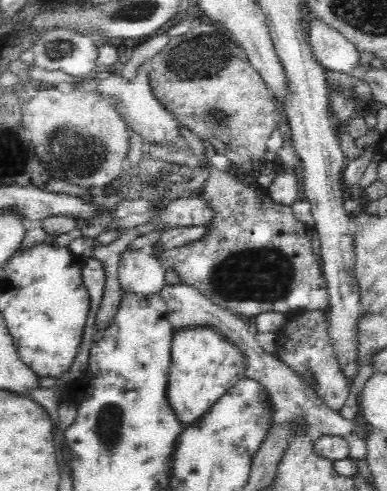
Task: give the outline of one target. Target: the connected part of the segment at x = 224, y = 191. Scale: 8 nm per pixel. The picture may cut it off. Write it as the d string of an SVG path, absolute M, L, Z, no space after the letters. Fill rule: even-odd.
M211 168L209 170L210 175L205 182L203 189L198 193L198 195L209 203L209 206L214 210L213 222L209 226L210 231L208 235L205 235L201 240L194 242L193 244L183 245L178 248L159 248L159 252L152 252L151 255L157 259L157 262L165 270L173 270L177 272L180 276L180 282L197 289L203 296L206 296L209 300L212 300L215 304L222 306L223 308L231 311L233 314L244 317L245 319L253 318L261 312L282 312L286 313L291 310L322 310L326 312L328 308L328 286L323 277L322 265L320 261L315 258L313 251L311 249L311 234L313 228L309 227L303 222L295 219L295 215L292 211L292 206L287 206L284 204L277 204L268 193L268 189L262 187L256 182L253 184L246 184L245 182L240 182L236 180L232 172L219 171L218 169Z

